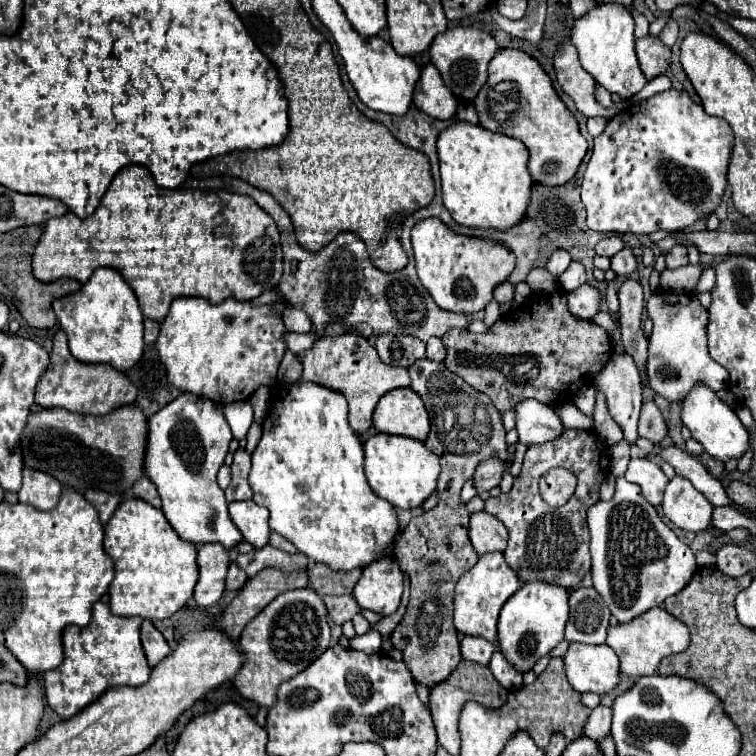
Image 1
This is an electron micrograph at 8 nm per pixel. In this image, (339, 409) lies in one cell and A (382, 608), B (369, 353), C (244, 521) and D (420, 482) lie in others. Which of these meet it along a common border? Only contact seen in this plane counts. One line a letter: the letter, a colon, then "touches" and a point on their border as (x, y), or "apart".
A: touches (375, 560)
B: touches (340, 393)
C: touches (267, 510)
D: touches (369, 483)

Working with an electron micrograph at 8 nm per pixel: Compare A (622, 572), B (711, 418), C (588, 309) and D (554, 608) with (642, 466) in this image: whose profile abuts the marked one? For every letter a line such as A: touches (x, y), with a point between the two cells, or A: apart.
A: touches (640, 491)
B: apart
C: apart
D: apart

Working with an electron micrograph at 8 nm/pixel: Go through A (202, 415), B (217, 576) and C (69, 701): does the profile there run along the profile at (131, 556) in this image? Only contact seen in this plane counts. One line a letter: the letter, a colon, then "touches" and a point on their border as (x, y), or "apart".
A: touches (175, 530)
B: touches (198, 573)
C: touches (124, 616)

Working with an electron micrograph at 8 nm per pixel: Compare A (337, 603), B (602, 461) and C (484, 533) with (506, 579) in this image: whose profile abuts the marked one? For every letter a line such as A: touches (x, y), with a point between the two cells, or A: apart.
A: apart
B: touches (511, 567)
C: touches (490, 551)

